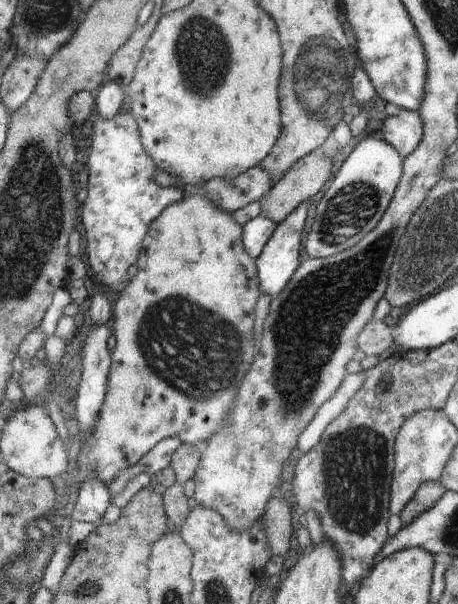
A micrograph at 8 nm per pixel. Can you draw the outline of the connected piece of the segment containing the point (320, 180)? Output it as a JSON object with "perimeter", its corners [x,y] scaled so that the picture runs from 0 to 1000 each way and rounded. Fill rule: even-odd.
{"perimeter":[[[697,248],[657,260],[640,270],[633,280],[627,280],[603,303],[587,313],[585,320],[570,329],[570,354],[600,371],[616,369],[631,358],[631,353],[646,346],[662,333],[670,333],[683,323],[690,323],[707,303],[721,296],[725,286],[725,268],[716,258]]]}

